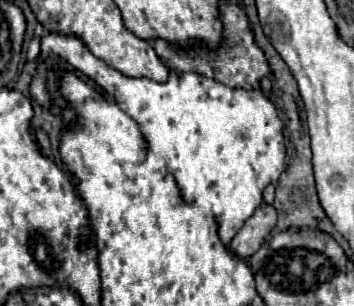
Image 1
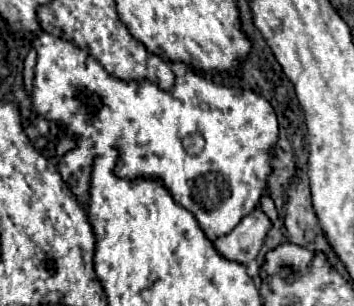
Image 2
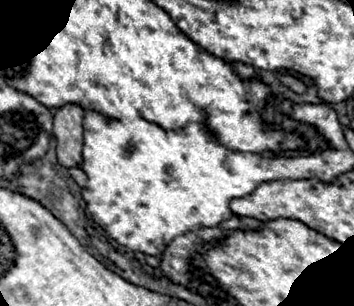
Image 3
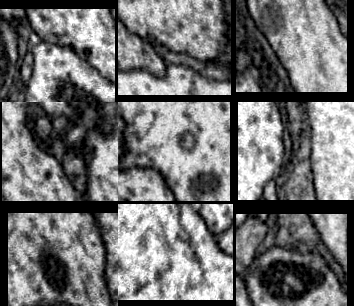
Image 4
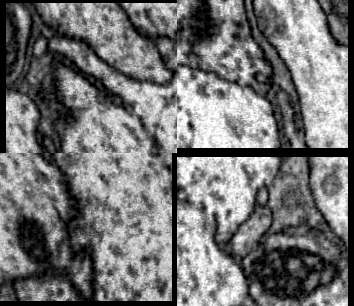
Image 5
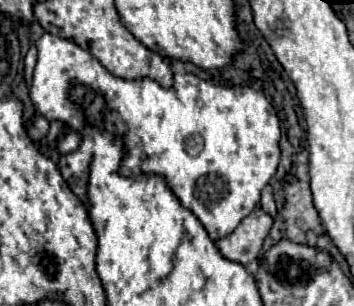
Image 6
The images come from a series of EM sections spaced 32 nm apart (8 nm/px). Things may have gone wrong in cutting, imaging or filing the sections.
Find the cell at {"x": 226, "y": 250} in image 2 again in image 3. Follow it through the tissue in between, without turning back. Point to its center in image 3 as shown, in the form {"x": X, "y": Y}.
{"x": 66, "y": 128}

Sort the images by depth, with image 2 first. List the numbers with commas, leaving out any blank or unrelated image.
2, 6, 4, 3, 1, 5

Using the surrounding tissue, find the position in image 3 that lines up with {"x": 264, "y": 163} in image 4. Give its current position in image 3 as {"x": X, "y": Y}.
{"x": 101, "y": 194}

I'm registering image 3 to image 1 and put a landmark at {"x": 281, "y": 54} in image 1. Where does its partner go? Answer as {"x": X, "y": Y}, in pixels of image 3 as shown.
{"x": 157, "y": 295}

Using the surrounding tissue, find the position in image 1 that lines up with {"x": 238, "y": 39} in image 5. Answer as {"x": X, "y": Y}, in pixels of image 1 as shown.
{"x": 244, "y": 44}

